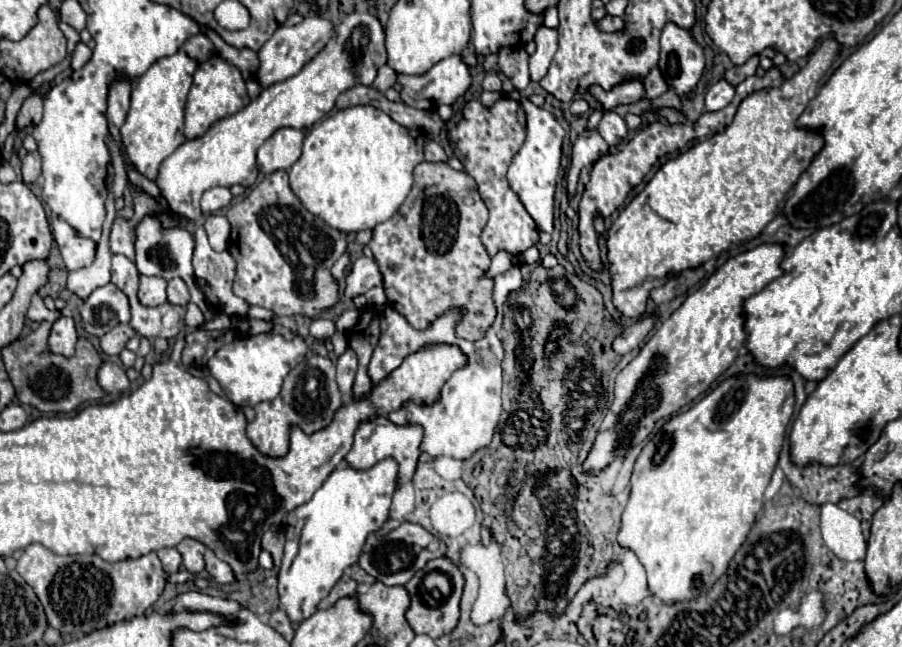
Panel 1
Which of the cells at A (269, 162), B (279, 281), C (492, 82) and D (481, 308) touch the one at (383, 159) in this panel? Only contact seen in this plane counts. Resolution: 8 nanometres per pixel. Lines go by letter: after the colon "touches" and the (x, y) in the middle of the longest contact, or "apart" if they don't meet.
A: touches (301, 151)
B: touches (308, 209)
C: apart
D: touches (405, 198)

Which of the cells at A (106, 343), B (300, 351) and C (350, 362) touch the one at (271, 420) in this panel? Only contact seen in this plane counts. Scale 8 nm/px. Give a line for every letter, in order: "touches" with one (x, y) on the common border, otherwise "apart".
A: apart
B: touches (281, 384)
C: touches (337, 382)

